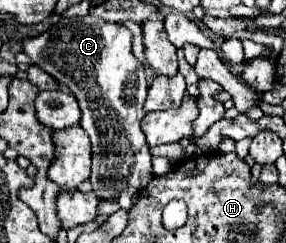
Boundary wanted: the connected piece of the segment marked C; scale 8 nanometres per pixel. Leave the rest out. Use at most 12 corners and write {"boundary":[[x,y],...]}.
{"boundary":[[63,18],[21,48],[69,86],[113,200],[153,180],[131,32]]}

